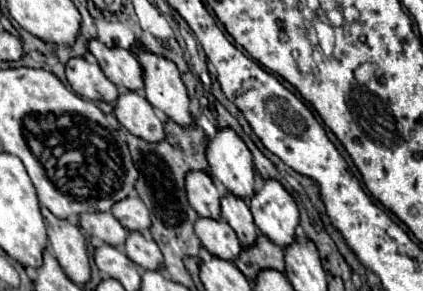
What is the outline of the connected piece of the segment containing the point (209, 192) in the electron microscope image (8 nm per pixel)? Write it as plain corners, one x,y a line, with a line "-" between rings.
190,171
186,177
186,193
190,207
200,217
220,219
220,191
216,189
212,177
202,171

